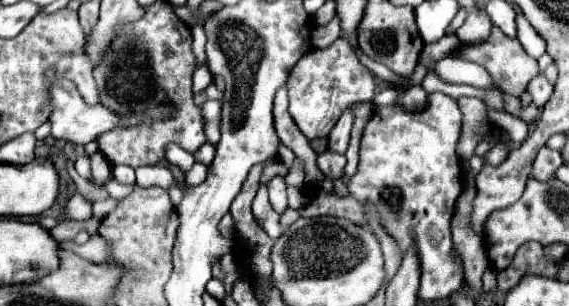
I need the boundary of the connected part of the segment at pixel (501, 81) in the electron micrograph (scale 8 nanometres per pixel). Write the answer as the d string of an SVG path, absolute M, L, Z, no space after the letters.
M493 25L493 29L491 29L491 35L489 35L487 41L477 43L475 47L463 47L463 43L461 43L451 55L453 55L453 57L461 57L461 59L465 59L465 61L479 63L479 65L483 65L485 69L489 69L487 73L491 75L495 87L503 89L507 95L521 95L521 93L525 91L527 83L529 83L535 75L539 75L537 59L529 57L517 39L511 39L511 37L503 35L503 31L499 31L499 27L495 27L495 25Z

